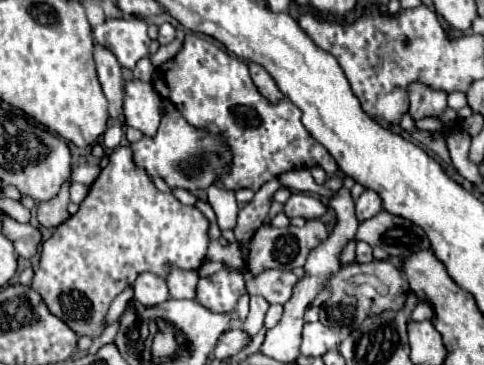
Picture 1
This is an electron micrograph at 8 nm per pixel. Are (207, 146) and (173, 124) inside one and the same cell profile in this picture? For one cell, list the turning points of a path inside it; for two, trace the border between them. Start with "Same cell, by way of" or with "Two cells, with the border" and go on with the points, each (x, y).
Same cell, by way of (187, 140)

